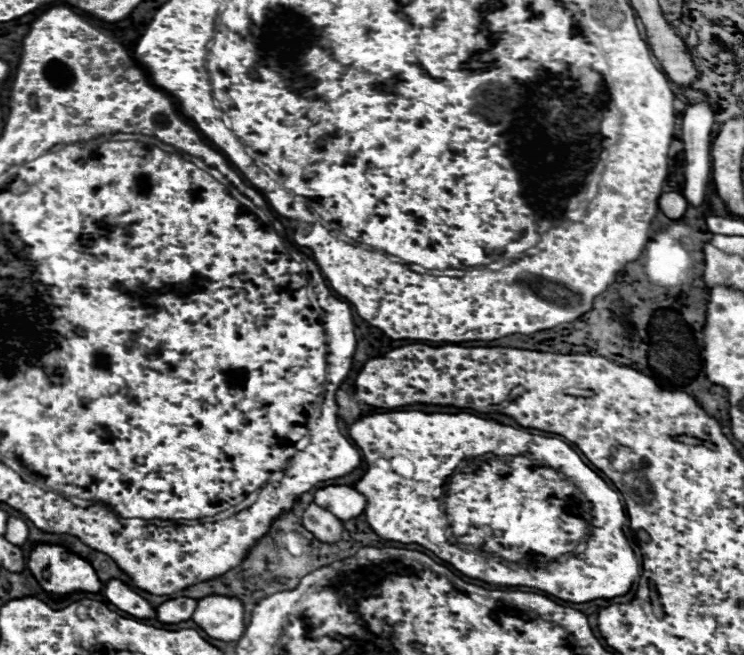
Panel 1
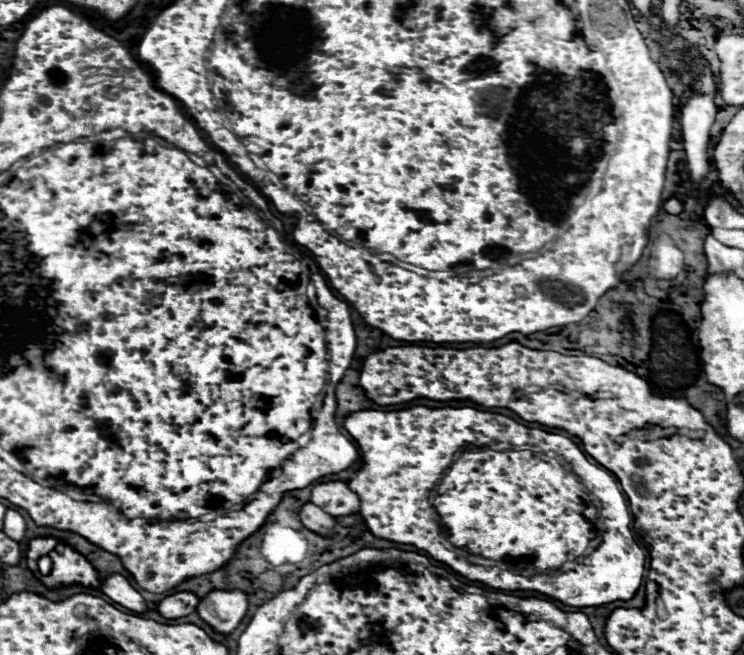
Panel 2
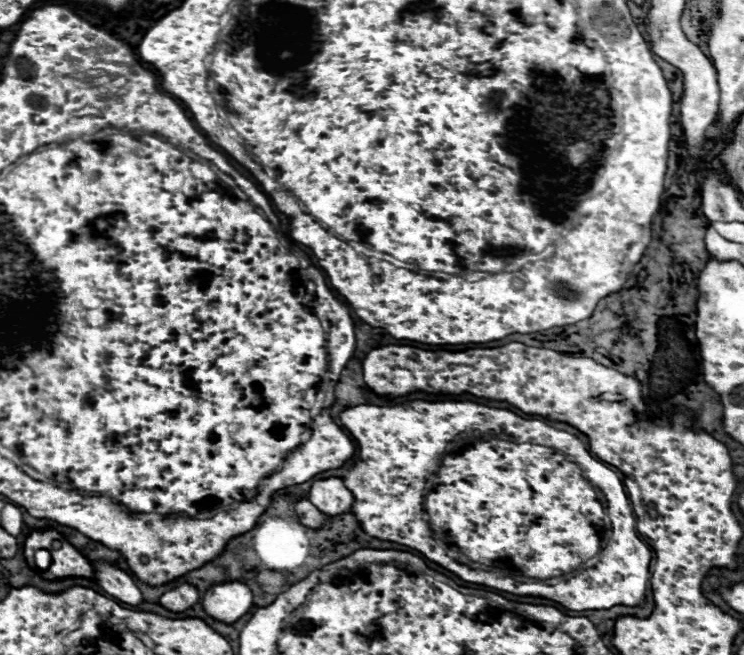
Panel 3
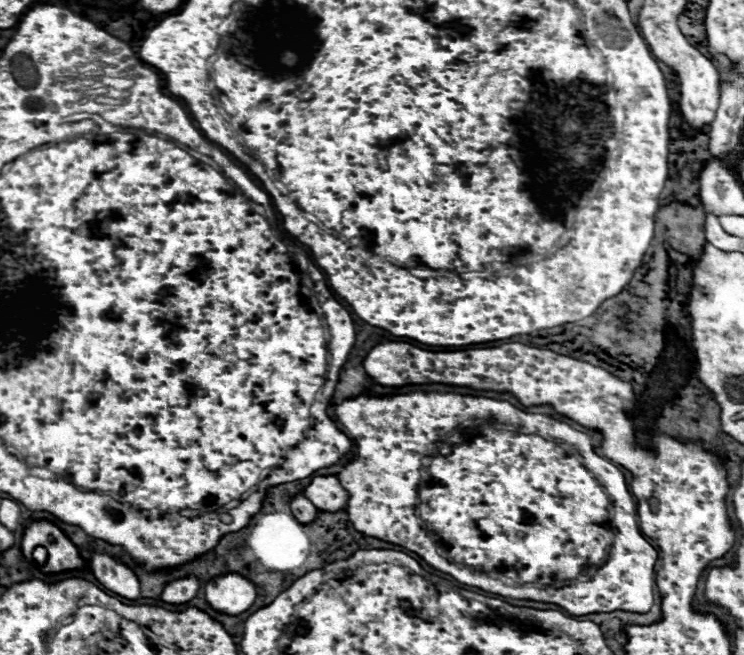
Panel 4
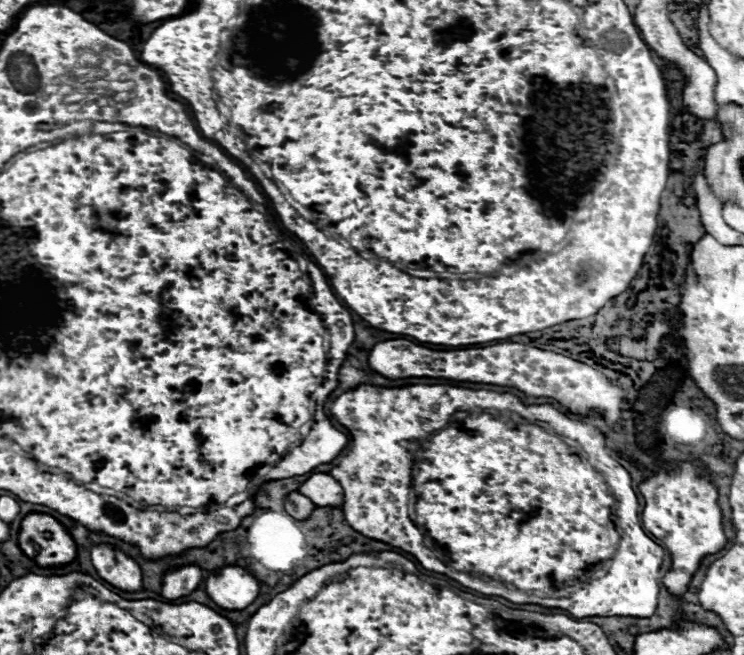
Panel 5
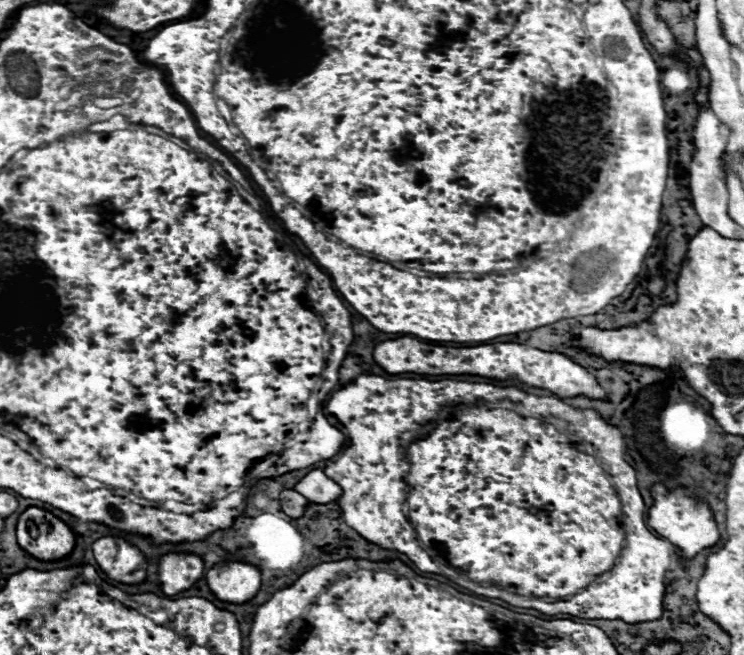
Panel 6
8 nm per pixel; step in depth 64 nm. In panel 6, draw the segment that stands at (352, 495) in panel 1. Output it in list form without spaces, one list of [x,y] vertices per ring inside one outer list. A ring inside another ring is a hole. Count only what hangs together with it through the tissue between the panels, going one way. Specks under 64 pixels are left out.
[[[310,470],[296,486],[294,486],[296,492],[300,492],[302,496],[306,496],[308,500],[312,502],[318,502],[318,504],[326,504],[326,502],[334,502],[340,494],[342,494],[342,488],[332,480],[328,478],[322,470]]]

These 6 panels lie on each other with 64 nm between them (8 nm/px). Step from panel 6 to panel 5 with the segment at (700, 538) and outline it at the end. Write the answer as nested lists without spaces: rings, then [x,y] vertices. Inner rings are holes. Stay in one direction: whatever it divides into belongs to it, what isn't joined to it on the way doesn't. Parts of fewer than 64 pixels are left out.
[[[694,462],[680,464],[670,472],[660,470],[656,476],[644,480],[638,488],[646,500],[642,526],[662,546],[666,546],[672,556],[672,570],[662,578],[662,582],[672,594],[680,594],[690,584],[698,562],[706,554],[716,554],[726,546],[726,536],[720,522],[722,514],[716,504],[718,490],[706,480],[706,476],[700,476],[700,468]]]

